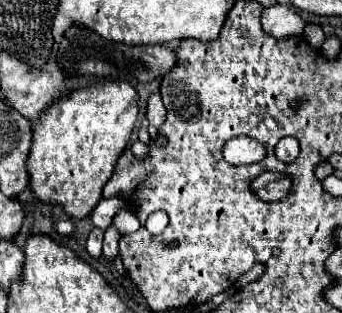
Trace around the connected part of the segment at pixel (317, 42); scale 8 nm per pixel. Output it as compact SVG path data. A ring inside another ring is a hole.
M307 24L305 26L305 30L303 30L303 36L305 36L305 40L313 46L313 48L321 48L321 44L323 44L323 40L325 40L325 32L321 30L321 26L319 24Z

